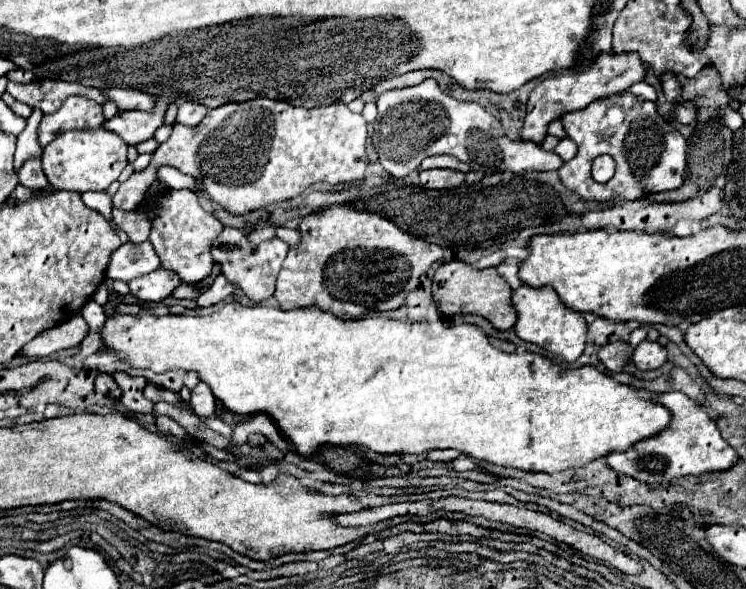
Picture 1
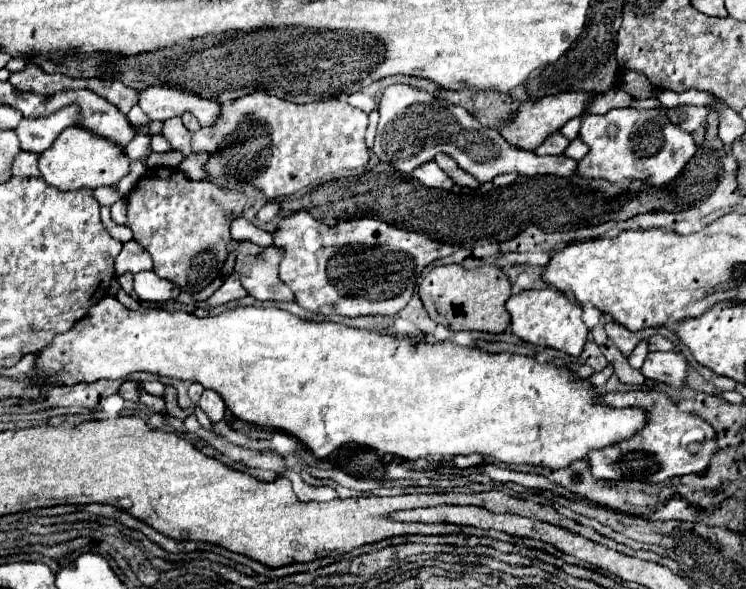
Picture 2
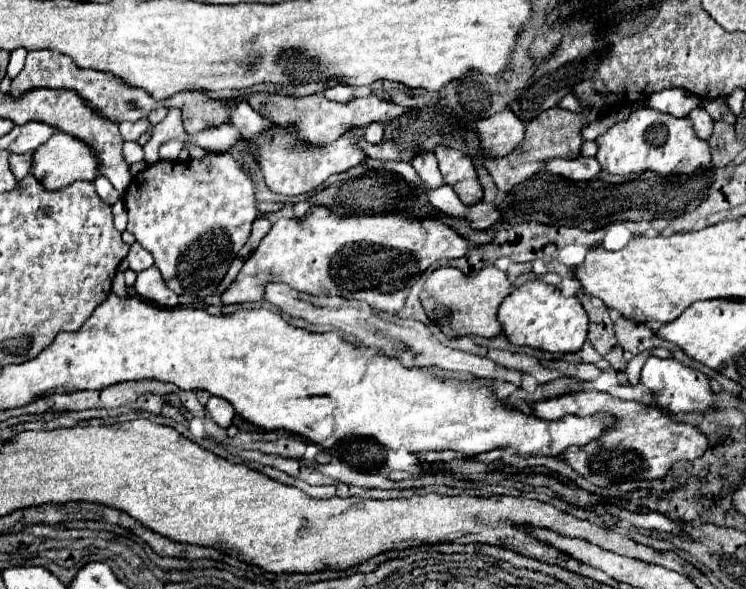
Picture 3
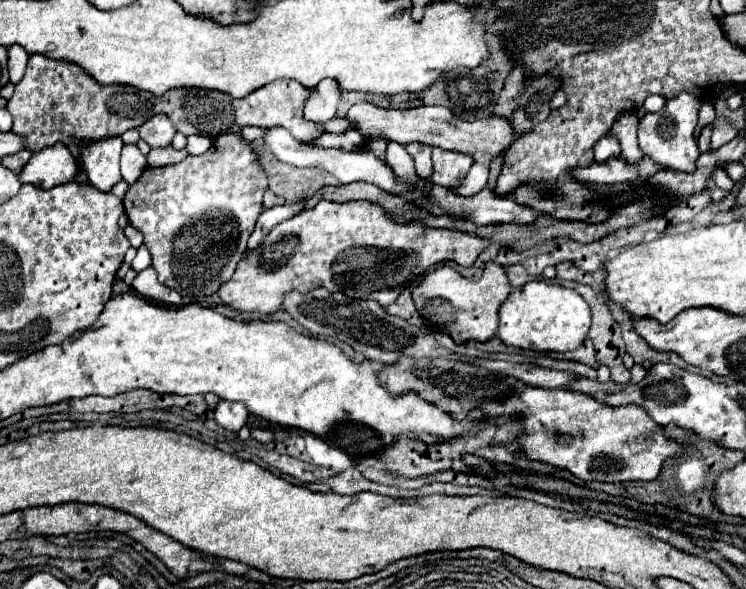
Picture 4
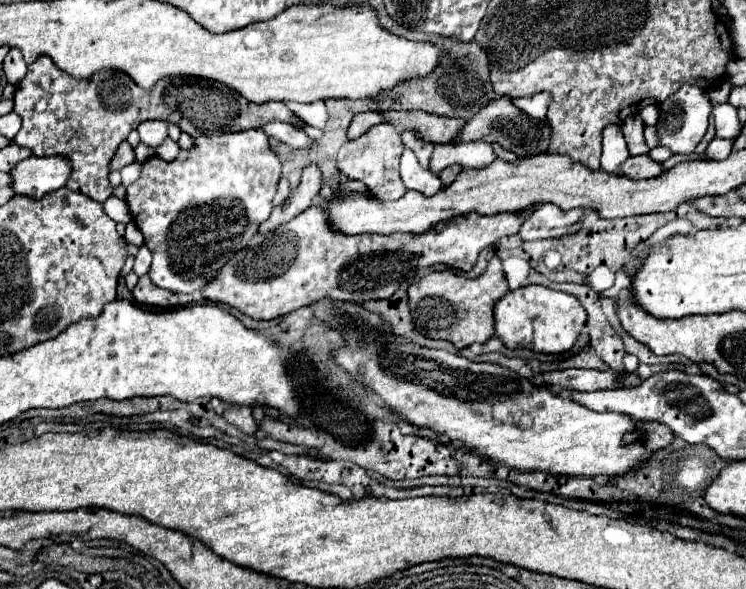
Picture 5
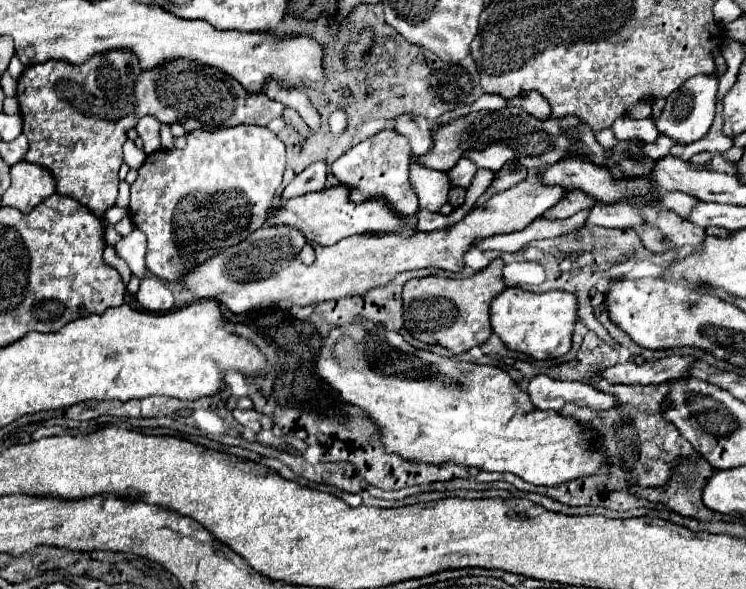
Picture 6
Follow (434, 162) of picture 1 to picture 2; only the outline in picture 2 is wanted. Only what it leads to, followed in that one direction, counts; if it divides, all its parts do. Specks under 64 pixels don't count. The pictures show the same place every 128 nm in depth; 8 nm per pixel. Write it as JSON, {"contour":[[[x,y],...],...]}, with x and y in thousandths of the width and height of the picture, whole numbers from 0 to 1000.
{"contour":[[[590,261],[590,265],[582,268],[582,275],[609,306],[609,312],[614,312],[614,316],[619,316],[619,319],[633,319],[633,323],[643,319],[643,312],[641,312],[638,306],[633,306],[633,299],[627,299],[627,292],[622,292],[622,289],[611,278],[611,272],[606,272],[603,265]]]}

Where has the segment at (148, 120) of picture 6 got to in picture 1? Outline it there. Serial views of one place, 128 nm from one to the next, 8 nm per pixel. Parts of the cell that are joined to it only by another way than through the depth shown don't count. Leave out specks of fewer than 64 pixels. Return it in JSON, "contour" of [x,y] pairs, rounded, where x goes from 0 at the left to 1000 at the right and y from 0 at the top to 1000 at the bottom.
{"contour":[[[362,166],[308,173],[292,180],[290,187],[279,187],[273,204],[260,217],[233,211],[228,234],[220,244],[214,244],[212,255],[206,258],[204,278],[190,292],[180,292],[169,309],[161,312],[158,326],[153,329],[153,353],[182,357],[193,340],[196,323],[209,306],[209,289],[214,282],[231,282],[268,306],[279,333],[292,350],[314,363],[346,360],[359,353],[362,346],[402,333],[413,316],[424,309],[453,312],[453,309],[485,306],[493,278],[491,234],[493,234],[491,204],[485,200],[485,194],[469,190],[464,177],[442,177],[442,180],[413,187],[413,183],[397,183],[381,170],[362,170]]]}

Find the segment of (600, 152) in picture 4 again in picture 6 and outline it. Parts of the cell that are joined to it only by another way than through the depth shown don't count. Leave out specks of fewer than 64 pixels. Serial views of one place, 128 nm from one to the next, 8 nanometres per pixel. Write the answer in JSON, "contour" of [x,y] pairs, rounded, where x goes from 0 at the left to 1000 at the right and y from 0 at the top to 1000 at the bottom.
{"contour":[[[815,217],[815,221],[804,221],[804,224],[796,224],[796,234],[799,234],[802,244],[810,248],[810,255],[820,255],[823,244],[828,241],[828,238],[823,234],[823,228],[820,228],[818,217]]]}

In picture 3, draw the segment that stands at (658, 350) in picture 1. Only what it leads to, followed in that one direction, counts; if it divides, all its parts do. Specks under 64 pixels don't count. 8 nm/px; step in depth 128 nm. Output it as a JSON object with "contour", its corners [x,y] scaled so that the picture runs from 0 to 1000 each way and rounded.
{"contour":[[[871,604],[863,618],[861,628],[861,652],[866,655],[866,662],[871,662],[871,669],[879,672],[877,689],[882,689],[885,696],[890,696],[893,703],[912,703],[912,699],[949,699],[949,696],[960,696],[960,666],[952,655],[952,642],[936,628],[928,628],[912,615],[906,615],[903,608],[879,608]]]}

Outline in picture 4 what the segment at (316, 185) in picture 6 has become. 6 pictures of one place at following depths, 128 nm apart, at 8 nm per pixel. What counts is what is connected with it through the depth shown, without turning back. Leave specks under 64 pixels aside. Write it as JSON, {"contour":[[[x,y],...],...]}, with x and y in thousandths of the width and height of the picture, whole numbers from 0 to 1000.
{"contour":[[[402,336],[402,340],[394,343],[394,346],[367,350],[367,353],[354,357],[354,360],[349,363],[349,374],[343,377],[343,387],[340,387],[340,394],[338,394],[338,407],[340,407],[340,404],[349,404],[349,414],[351,414],[354,404],[359,401],[359,394],[362,394],[370,380],[375,380],[378,374],[386,374],[386,370],[399,367],[399,363],[410,353],[408,346],[410,346],[410,336]]]}

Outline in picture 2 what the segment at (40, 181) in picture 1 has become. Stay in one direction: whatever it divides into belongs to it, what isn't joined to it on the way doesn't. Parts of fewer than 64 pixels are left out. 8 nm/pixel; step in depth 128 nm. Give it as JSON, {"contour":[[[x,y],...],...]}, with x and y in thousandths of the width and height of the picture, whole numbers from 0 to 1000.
{"contour":[[[27,258],[16,278],[16,299],[35,299],[35,302],[54,302],[51,289],[51,261]]]}

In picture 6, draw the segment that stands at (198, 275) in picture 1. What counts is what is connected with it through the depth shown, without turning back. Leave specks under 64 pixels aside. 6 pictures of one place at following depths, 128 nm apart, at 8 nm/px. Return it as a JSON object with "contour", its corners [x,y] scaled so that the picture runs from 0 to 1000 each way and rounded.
{"contour":[[[316,214],[316,217],[300,217],[300,221],[290,221],[290,224],[279,224],[279,221],[257,221],[249,228],[249,251],[244,255],[212,255],[206,261],[201,261],[196,268],[196,275],[190,278],[190,285],[185,289],[185,306],[177,312],[177,333],[174,333],[174,370],[177,377],[196,397],[198,404],[198,424],[196,424],[196,452],[201,462],[206,462],[212,472],[220,475],[239,475],[244,462],[249,462],[252,455],[257,455],[257,448],[268,448],[268,441],[279,441],[279,435],[287,435],[290,428],[306,421],[308,414],[319,414],[322,407],[327,407],[332,397],[338,397],[340,390],[351,387],[357,380],[357,367],[359,367],[359,346],[365,346],[365,340],[370,336],[370,323],[378,309],[378,292],[383,285],[383,255],[381,255],[381,241],[362,224],[359,217],[351,214]]]}

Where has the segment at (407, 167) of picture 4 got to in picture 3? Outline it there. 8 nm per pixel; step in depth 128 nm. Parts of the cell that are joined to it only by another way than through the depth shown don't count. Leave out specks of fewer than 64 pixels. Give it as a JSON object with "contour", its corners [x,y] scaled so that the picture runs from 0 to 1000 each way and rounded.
{"contour":[[[499,211],[499,214],[488,217],[488,238],[496,244],[512,244],[512,238],[515,238],[512,231],[515,231],[515,214]]]}

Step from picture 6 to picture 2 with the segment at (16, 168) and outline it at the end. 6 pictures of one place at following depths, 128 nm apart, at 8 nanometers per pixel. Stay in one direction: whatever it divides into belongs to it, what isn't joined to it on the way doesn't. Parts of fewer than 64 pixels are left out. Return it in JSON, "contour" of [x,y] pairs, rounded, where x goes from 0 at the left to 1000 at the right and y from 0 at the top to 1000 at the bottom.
{"contour":[[[94,214],[80,224],[75,241],[54,261],[51,285],[56,292],[56,302],[64,316],[78,323],[105,323],[105,319],[131,319],[131,316],[153,316],[164,299],[174,292],[174,268],[166,261],[166,255],[155,251],[153,244],[145,244],[145,238],[134,238],[134,231]]]}

